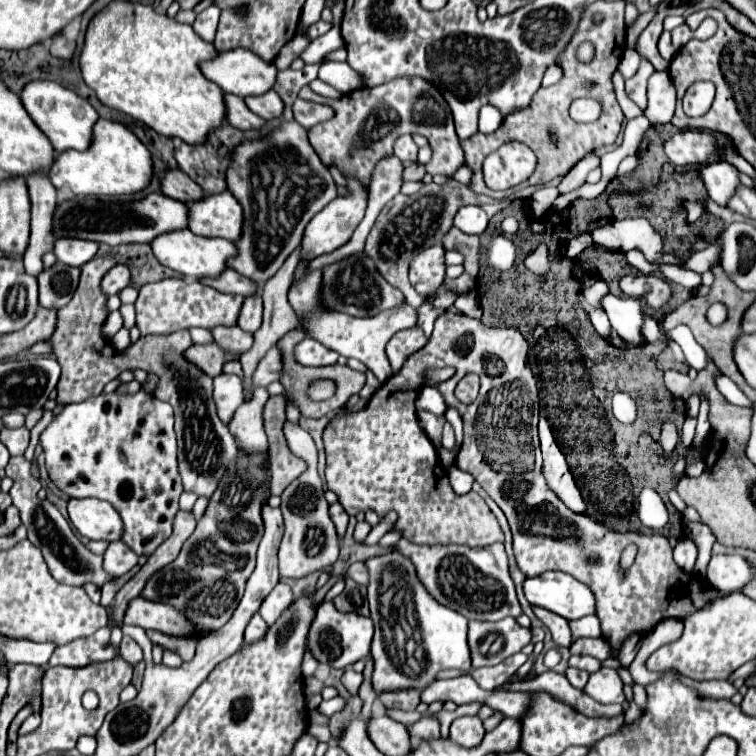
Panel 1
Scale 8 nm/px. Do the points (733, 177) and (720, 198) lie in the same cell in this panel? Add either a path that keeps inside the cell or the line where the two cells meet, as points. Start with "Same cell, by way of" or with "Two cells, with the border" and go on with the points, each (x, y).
Same cell, by way of (722, 188)

